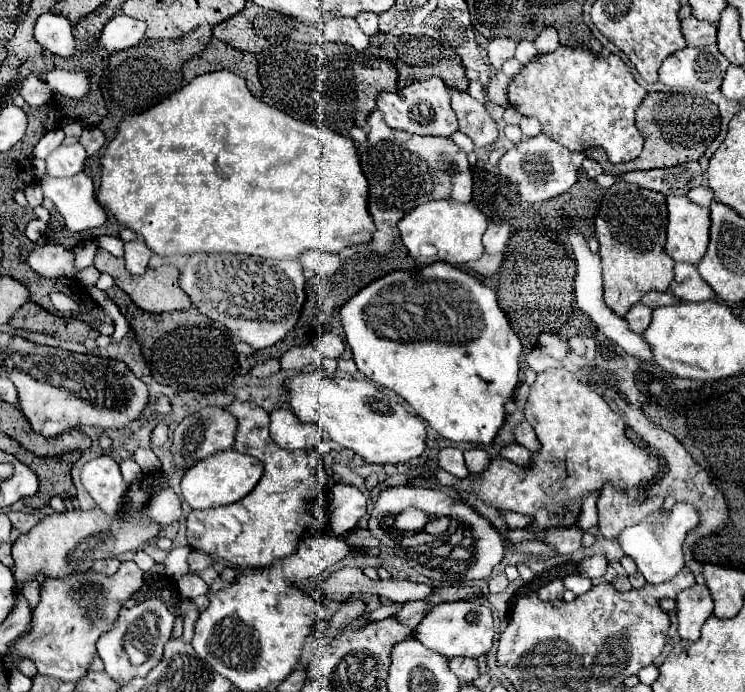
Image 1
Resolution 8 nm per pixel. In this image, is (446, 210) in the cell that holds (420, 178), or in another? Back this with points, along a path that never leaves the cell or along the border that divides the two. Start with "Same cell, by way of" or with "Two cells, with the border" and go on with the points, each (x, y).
Two cells, with the border (399, 238), (399, 220), (402, 220), (417, 206), (437, 200), (452, 200), (458, 203), (469, 203), (471, 201)

